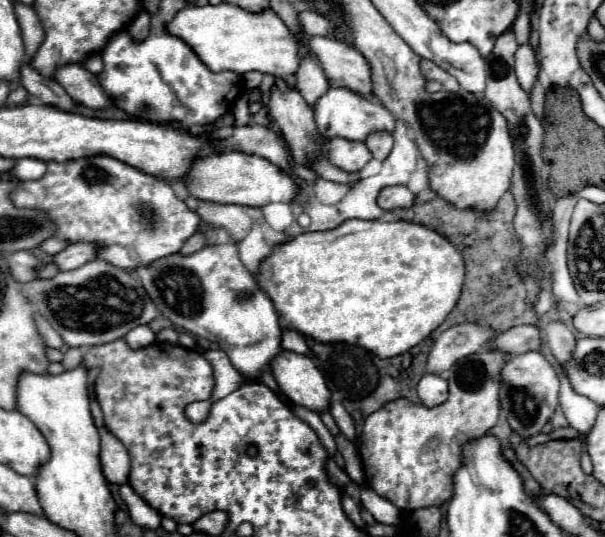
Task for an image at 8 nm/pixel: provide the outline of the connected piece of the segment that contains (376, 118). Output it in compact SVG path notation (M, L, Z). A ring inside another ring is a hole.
M330 86L322 98L314 104L314 118L318 124L318 132L326 138L346 138L346 140L364 140L370 132L376 130L394 130L394 116L378 104L368 102L364 96L354 94L346 88Z

